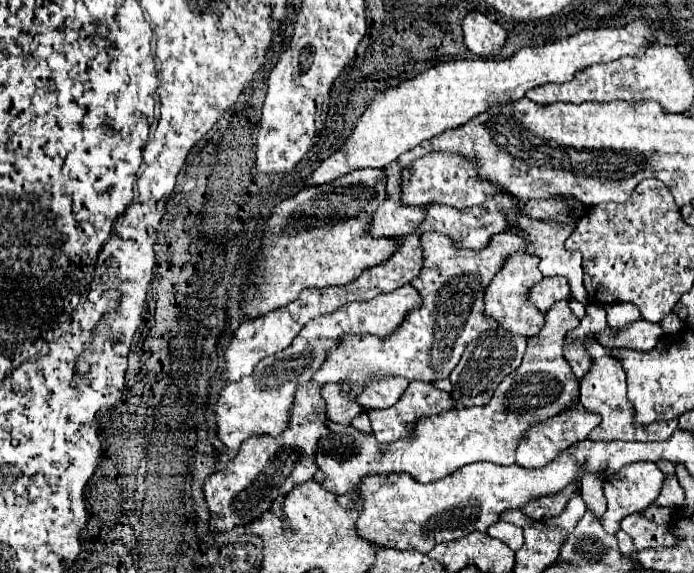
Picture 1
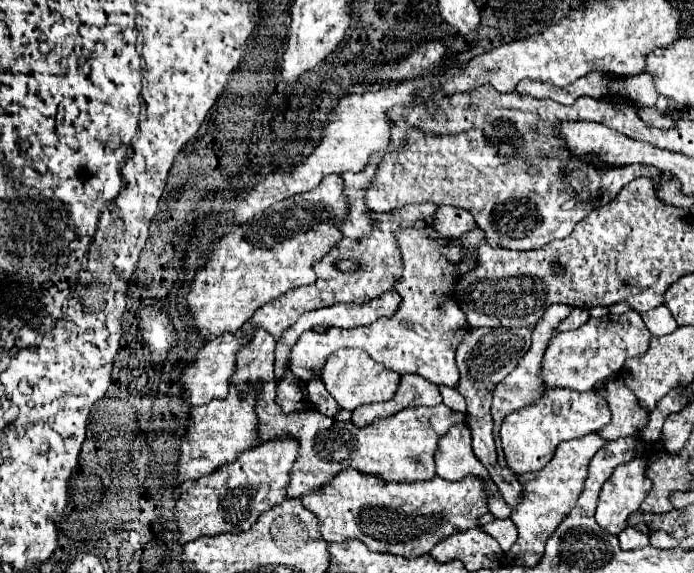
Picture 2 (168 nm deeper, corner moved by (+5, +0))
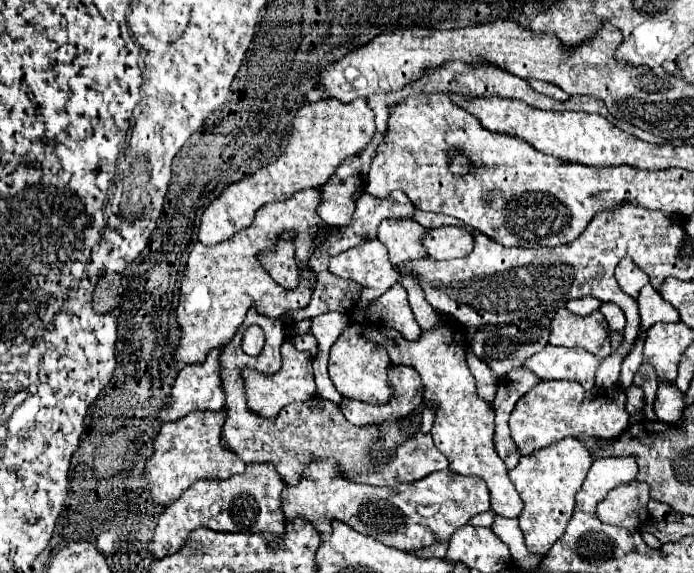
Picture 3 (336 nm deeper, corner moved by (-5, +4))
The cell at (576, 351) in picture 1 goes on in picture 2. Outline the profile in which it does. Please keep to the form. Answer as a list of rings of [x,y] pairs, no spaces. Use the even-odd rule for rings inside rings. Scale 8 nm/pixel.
[[[627,311],[623,315],[609,313],[601,319],[589,317],[589,321],[579,329],[557,333],[557,337],[549,341],[541,375],[545,375],[545,385],[549,387],[589,391],[599,381],[607,379],[613,373],[619,373],[627,359],[643,357],[649,349],[649,339],[651,333],[637,311]]]

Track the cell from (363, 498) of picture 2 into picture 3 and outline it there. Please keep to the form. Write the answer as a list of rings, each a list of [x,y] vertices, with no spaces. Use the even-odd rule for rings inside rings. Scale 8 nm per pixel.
[[[311,459],[309,465],[303,469],[297,485],[285,485],[281,493],[281,509],[285,521],[293,521],[295,517],[303,517],[311,525],[315,525],[315,531],[325,535],[331,533],[331,519],[339,519],[355,529],[359,533],[367,533],[369,537],[375,537],[387,547],[395,547],[401,551],[415,551],[419,547],[427,547],[435,541],[449,539],[455,529],[463,527],[473,515],[483,513],[489,509],[489,493],[487,485],[483,485],[483,479],[479,477],[463,477],[449,469],[431,473],[425,479],[419,479],[415,483],[403,483],[393,487],[373,487],[363,483],[353,483],[337,473],[337,465],[331,459]]]

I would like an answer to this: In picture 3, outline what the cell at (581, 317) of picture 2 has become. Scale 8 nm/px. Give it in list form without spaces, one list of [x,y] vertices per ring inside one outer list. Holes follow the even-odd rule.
[[[559,307],[551,321],[551,345],[581,347],[599,359],[611,355],[609,329],[603,313],[595,311],[587,317],[579,317]]]

